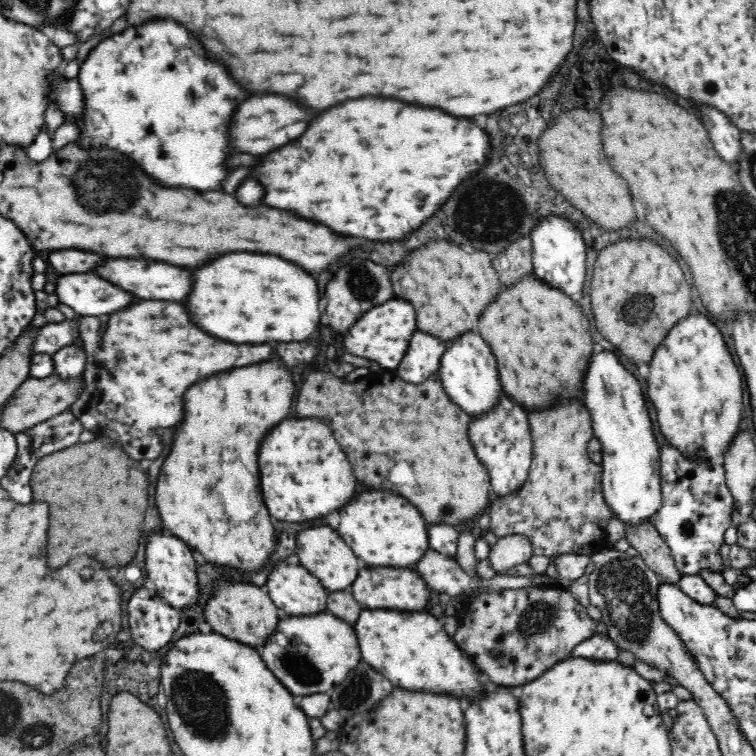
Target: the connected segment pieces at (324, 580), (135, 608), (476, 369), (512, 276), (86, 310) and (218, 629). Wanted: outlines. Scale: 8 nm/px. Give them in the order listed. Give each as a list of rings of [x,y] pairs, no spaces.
[[[328,526],[310,528],[299,533],[296,541],[296,552],[300,558],[300,564],[320,581],[329,594],[347,591],[352,587],[363,565],[332,528],[328,528]]]
[[[142,583],[141,588],[134,592],[134,598],[128,602],[128,616],[130,616],[130,630],[132,638],[136,640],[142,650],[158,652],[174,640],[174,632],[180,626],[180,611],[174,610],[158,596],[157,591],[149,584]]]
[[[474,331],[466,332],[460,338],[447,343],[438,376],[442,379],[449,399],[471,419],[488,414],[500,404],[503,388],[496,358],[492,356],[492,350],[488,348],[486,341]]]
[[[531,237],[520,238],[512,242],[502,254],[495,255],[494,268],[500,274],[500,282],[504,286],[514,286],[524,280],[524,276],[533,274],[533,246]]]
[[[96,274],[64,275],[56,287],[59,302],[73,308],[80,317],[104,316],[134,304],[130,292]]]
[[[238,581],[222,583],[211,596],[204,613],[205,620],[214,626],[214,633],[237,640],[252,649],[265,646],[268,638],[276,632],[281,615],[265,588]]]

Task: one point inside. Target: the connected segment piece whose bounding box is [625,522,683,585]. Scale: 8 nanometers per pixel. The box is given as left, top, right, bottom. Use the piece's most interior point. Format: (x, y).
(651, 548)

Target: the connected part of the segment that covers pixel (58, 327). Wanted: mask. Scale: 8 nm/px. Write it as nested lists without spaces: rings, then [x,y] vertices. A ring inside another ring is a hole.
[[[78,318],[62,319],[57,323],[44,324],[38,330],[36,342],[32,346],[32,354],[48,353],[53,355],[60,348],[64,348],[69,344],[76,343],[80,340],[80,325]]]

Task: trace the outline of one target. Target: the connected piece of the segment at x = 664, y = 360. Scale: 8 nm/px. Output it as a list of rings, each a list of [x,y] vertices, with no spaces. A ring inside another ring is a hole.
[[[688,316],[670,334],[668,340],[658,348],[649,364],[648,396],[655,406],[656,416],[668,445],[676,448],[688,462],[708,464],[718,456],[724,456],[740,431],[742,420],[742,376],[730,357],[720,329],[704,316]]]

